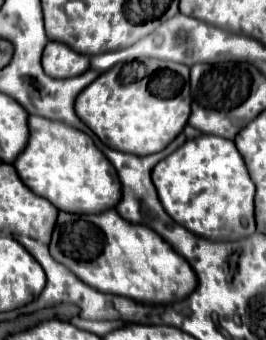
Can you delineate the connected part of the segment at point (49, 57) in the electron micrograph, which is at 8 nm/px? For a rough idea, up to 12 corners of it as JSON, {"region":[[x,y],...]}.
{"region":[[48,42],[42,66],[52,78],[72,78],[90,58]]}

